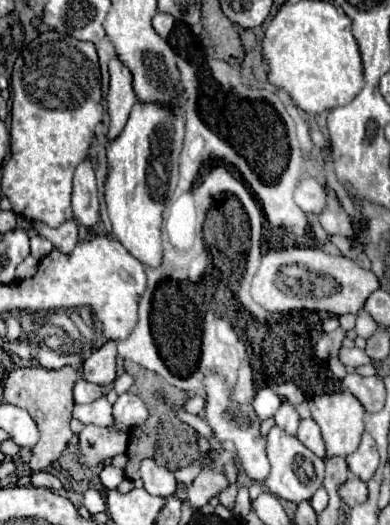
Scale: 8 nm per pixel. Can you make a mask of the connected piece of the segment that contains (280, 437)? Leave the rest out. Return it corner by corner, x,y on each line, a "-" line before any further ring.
272,426
266,436
266,454
272,464
272,470
264,482
266,482
268,490
274,496
278,496
280,500
288,500
288,502
298,504
302,500
310,500
312,494
322,486
324,460
316,458
316,454
312,454
298,438
288,436
278,426

